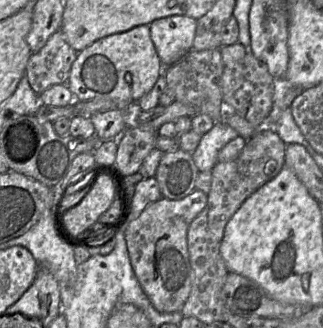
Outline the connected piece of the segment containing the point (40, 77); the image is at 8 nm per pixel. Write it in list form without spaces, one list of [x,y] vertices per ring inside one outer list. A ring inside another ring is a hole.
[[[61,30],[52,34],[38,52],[31,54],[27,62],[25,73],[33,91],[41,94],[53,85],[67,84],[77,54],[66,42]]]

